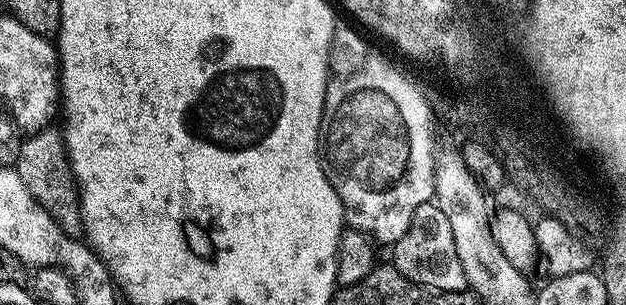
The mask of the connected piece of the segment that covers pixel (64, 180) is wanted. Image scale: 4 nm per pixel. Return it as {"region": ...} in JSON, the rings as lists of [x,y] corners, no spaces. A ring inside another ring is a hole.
{"region":[[[41,128],[33,131],[16,146],[16,169],[20,180],[32,192],[32,196],[60,224],[68,236],[78,238],[83,233],[82,205],[78,203],[78,184],[70,171],[70,158],[66,154],[64,134],[61,129]]]}

